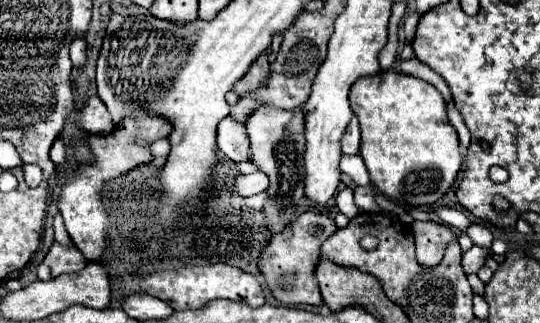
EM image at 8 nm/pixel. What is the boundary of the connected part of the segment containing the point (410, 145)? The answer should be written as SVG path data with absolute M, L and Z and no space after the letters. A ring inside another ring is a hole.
M386 71L380 75L358 79L350 89L350 105L360 119L362 143L360 155L370 171L372 185L390 199L404 201L410 207L432 205L442 199L456 181L462 165L462 155L458 151L458 135L446 117L446 103L438 89L430 83L402 75L398 71Z

